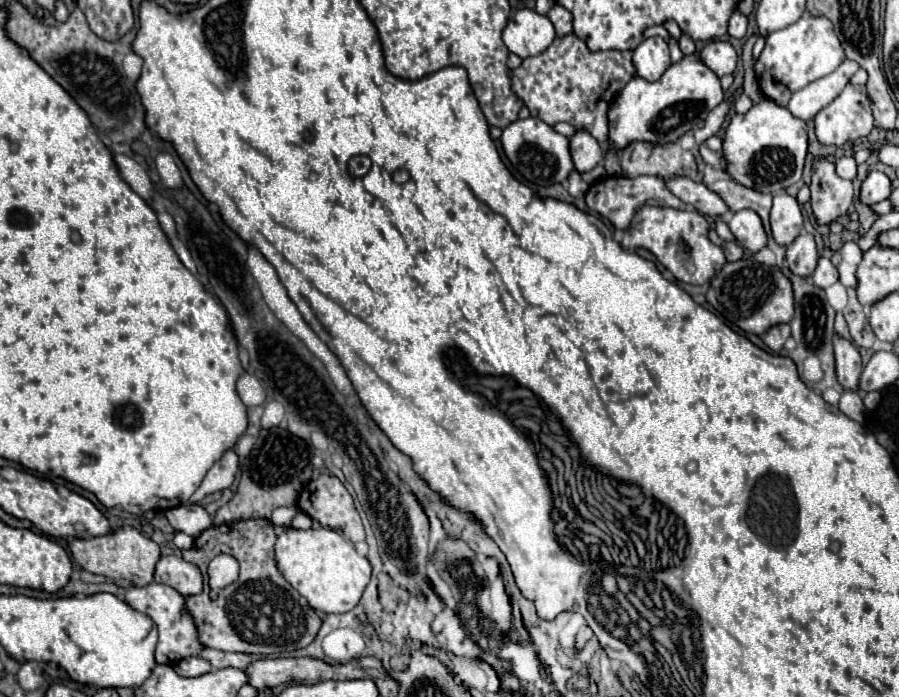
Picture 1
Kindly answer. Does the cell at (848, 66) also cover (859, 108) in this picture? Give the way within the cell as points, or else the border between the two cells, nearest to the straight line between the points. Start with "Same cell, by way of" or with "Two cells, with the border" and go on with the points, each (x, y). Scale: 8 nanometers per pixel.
Two cells, with the border (814, 119), (823, 108), (829, 106), (841, 94), (849, 83)

